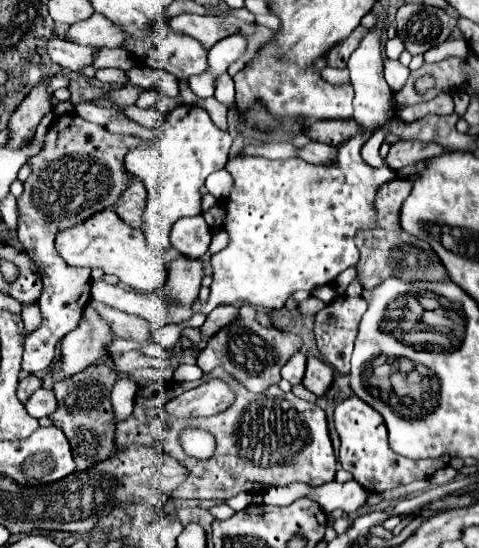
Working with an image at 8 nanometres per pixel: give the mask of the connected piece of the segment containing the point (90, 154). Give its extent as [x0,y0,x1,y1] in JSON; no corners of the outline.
[17,112,143,374]

